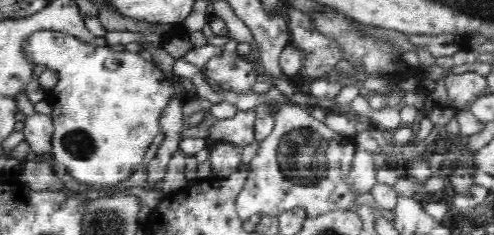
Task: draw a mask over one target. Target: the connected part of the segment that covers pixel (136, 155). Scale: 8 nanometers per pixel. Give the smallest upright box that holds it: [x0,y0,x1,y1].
[21,30,181,187]

